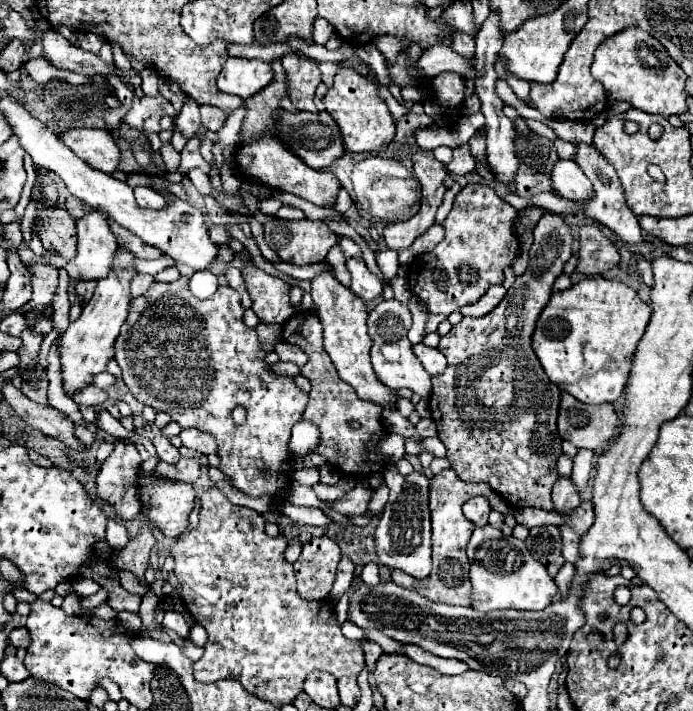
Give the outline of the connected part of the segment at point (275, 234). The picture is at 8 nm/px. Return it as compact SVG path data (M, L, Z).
M271 220L265 224L265 240L283 262L305 266L323 262L329 248L337 244L337 234L321 220Z

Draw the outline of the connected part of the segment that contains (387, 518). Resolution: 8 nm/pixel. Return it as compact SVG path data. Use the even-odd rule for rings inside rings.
M385 470L383 478L391 490L385 510L375 530L375 548L379 562L391 570L403 570L405 574L423 580L431 574L431 520L429 520L429 478L421 472L401 476L395 470Z

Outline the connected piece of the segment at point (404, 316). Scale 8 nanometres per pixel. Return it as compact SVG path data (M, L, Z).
M381 300L367 318L369 336L373 338L371 348L371 362L373 370L377 372L379 380L389 386L391 390L409 388L417 392L423 400L429 400L431 394L431 376L423 370L419 358L413 354L413 344L407 338L407 332L411 328L411 312L407 306L399 304L397 300Z

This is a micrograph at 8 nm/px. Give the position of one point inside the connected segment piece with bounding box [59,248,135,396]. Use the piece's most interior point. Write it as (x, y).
(87, 345)

